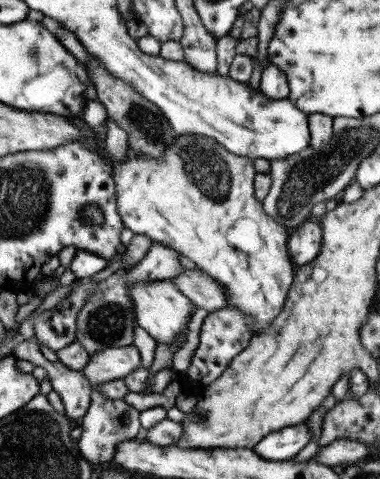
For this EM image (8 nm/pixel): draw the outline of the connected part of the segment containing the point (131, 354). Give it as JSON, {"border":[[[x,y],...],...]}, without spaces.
{"border":[[[130,344],[95,352],[94,355],[90,355],[89,364],[82,371],[93,385],[124,379],[130,372],[135,372],[142,366],[139,347]]]}

